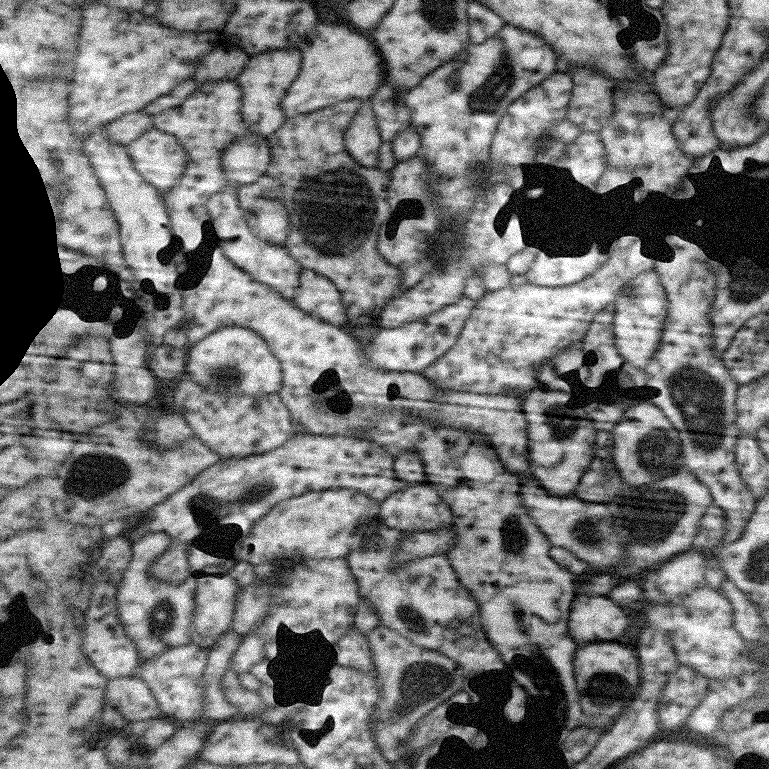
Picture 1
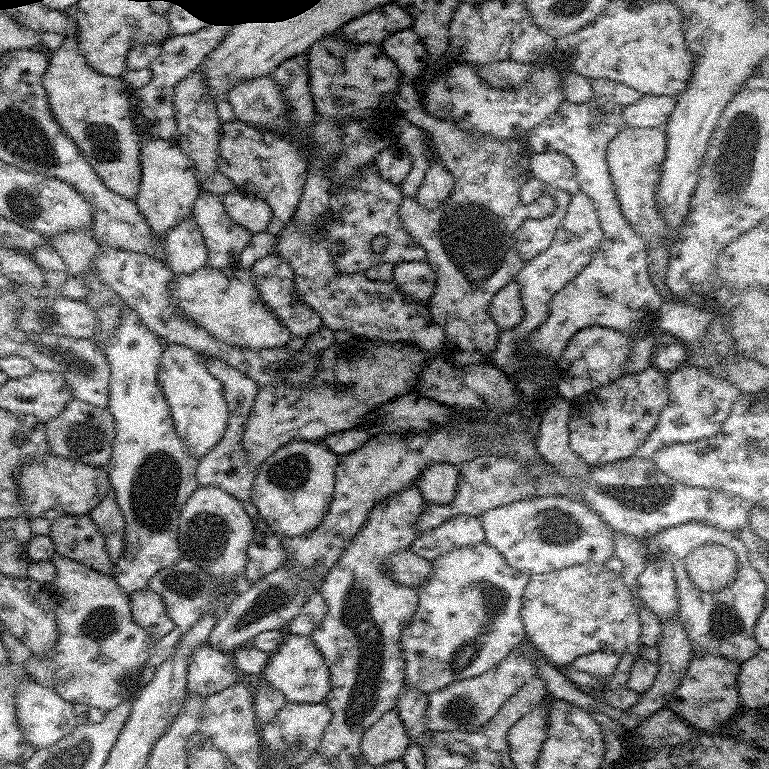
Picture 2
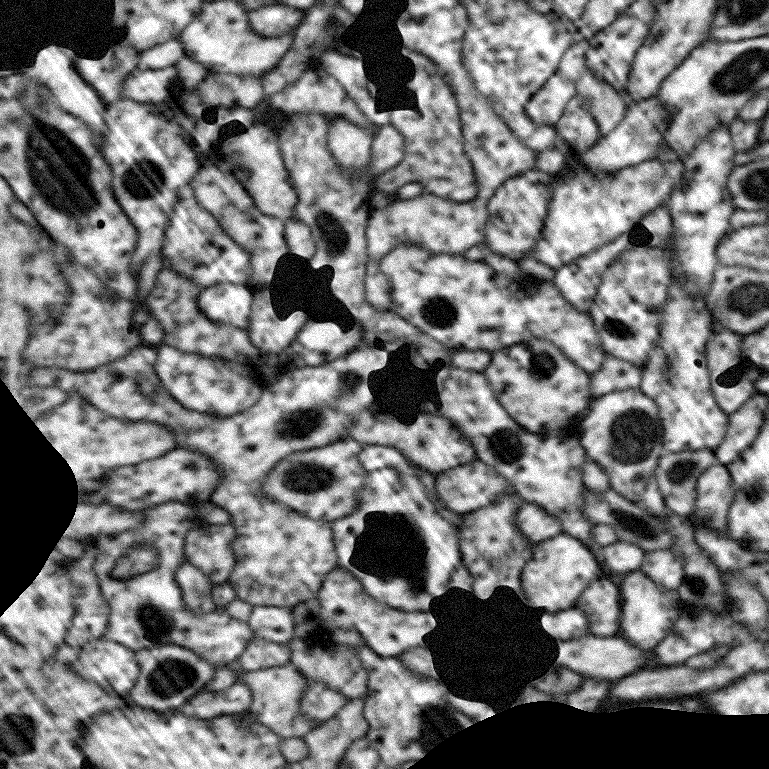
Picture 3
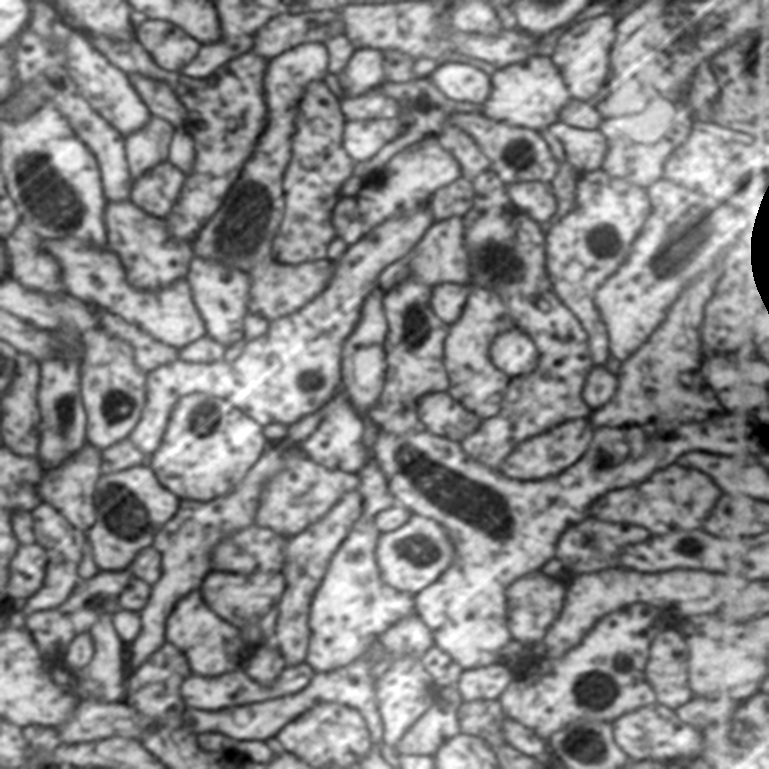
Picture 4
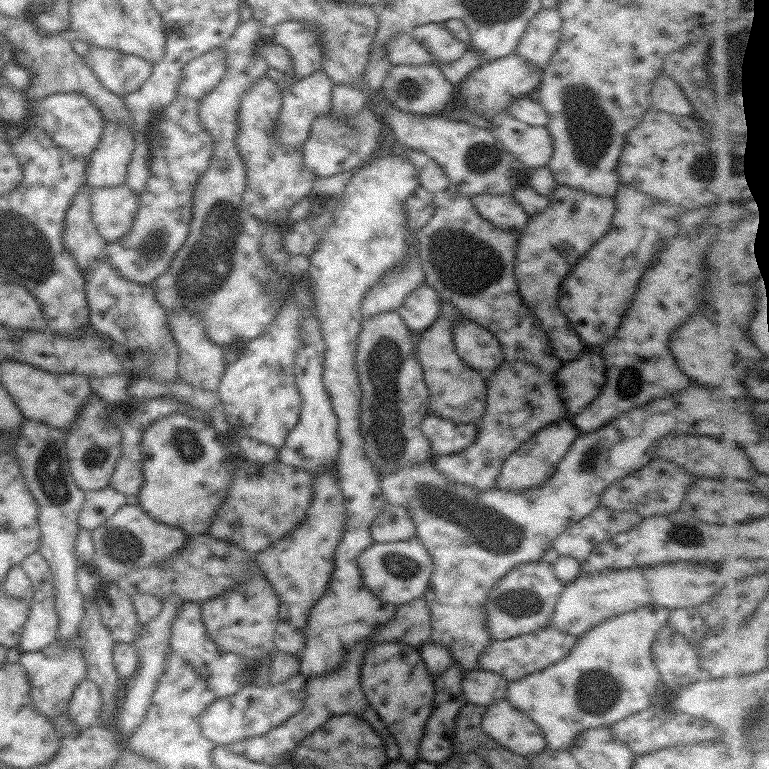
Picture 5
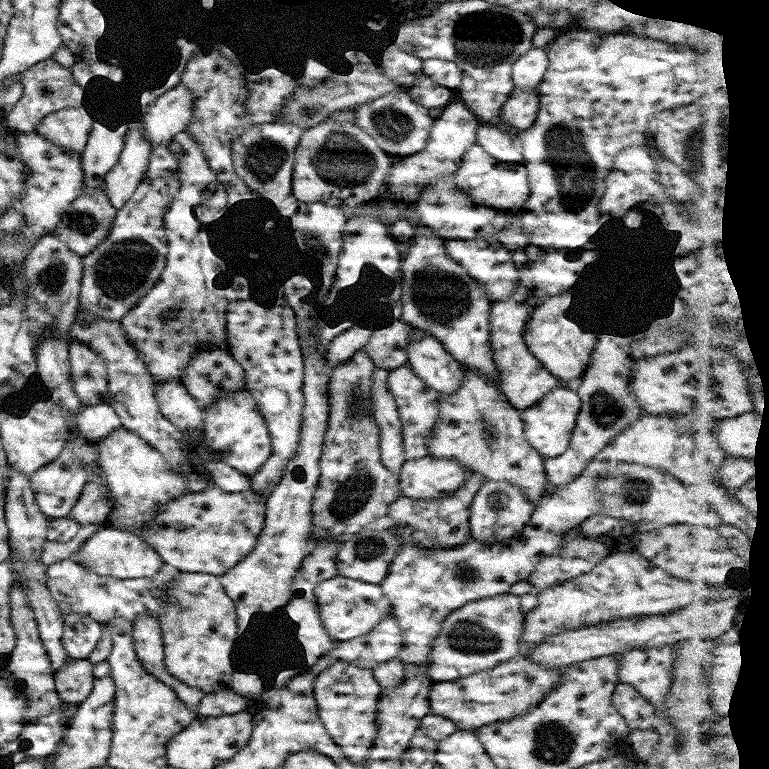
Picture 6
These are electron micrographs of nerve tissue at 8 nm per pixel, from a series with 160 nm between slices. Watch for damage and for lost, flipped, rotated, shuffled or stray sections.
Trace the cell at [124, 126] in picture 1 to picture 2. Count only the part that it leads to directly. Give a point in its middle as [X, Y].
[650, 112]

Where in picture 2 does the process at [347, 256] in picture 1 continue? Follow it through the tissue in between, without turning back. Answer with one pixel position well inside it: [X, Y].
[470, 241]

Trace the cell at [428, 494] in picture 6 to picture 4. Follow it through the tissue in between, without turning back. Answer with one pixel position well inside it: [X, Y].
[441, 416]

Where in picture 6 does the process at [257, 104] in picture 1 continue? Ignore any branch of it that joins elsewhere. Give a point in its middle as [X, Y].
[401, 127]

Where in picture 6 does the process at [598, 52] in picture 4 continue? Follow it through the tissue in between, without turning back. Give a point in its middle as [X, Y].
[529, 71]

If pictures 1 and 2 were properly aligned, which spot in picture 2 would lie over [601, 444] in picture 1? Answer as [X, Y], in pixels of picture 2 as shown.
[259, 508]

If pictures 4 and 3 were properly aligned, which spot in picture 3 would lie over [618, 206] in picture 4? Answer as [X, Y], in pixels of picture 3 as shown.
[131, 142]

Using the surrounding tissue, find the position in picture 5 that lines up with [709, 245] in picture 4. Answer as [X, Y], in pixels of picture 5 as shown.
[680, 233]

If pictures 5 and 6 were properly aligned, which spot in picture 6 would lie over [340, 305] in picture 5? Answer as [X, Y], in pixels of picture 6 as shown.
[319, 337]

